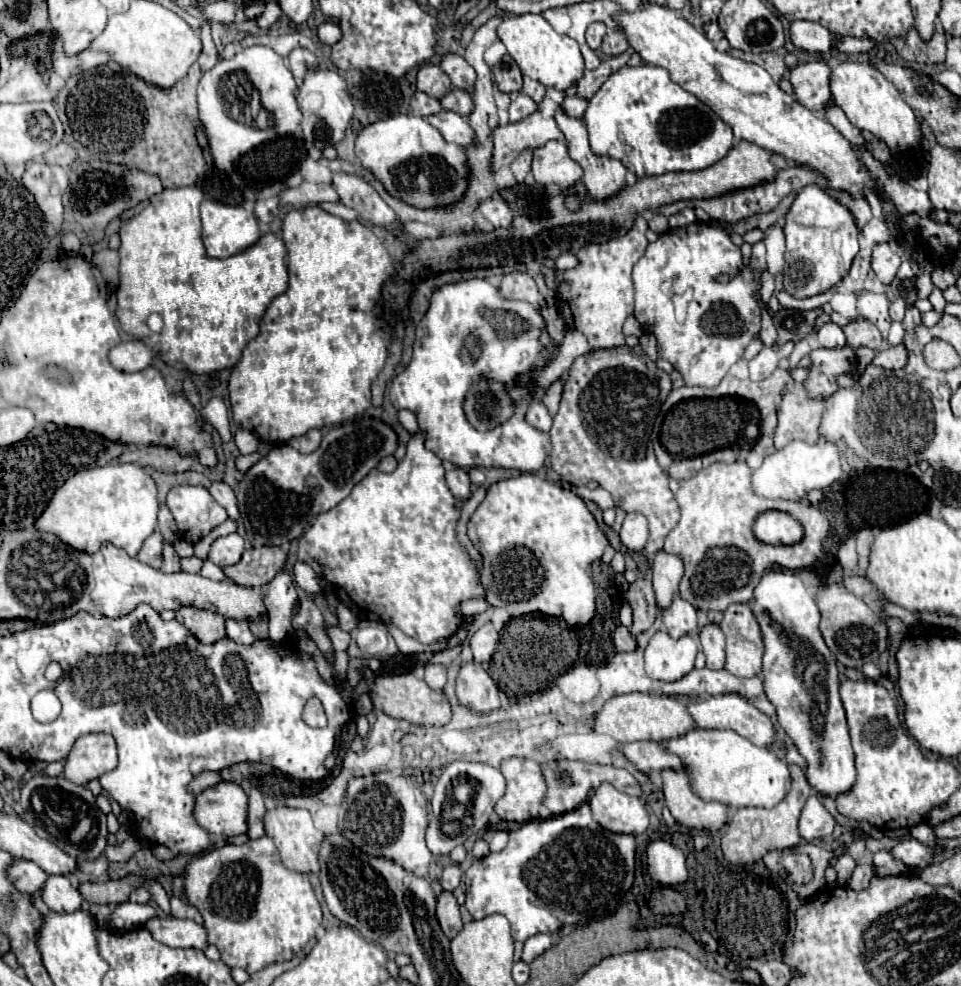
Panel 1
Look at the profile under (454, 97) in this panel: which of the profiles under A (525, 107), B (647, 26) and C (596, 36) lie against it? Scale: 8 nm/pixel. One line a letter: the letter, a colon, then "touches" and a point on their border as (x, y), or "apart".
A: apart
B: apart
C: apart

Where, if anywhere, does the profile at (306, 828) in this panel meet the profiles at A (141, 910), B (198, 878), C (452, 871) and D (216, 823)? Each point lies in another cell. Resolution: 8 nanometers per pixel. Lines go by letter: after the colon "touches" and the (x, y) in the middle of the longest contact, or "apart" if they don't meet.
A: apart
B: touches (280, 856)
C: apart
D: apart

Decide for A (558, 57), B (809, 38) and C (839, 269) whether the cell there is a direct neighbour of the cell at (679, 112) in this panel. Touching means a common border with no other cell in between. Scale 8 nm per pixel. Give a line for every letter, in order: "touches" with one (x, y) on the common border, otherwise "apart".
A: apart
B: apart
C: apart

